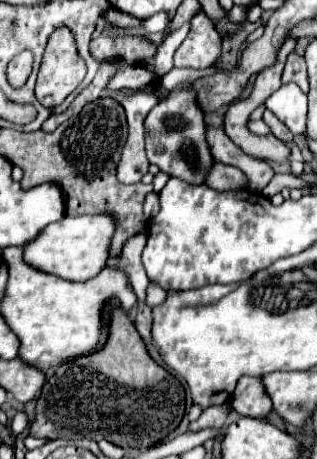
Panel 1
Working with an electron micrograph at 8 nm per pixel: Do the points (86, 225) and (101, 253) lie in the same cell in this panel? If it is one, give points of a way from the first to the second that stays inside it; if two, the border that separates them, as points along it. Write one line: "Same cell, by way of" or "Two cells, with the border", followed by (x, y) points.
Same cell, by way of (91, 241)

